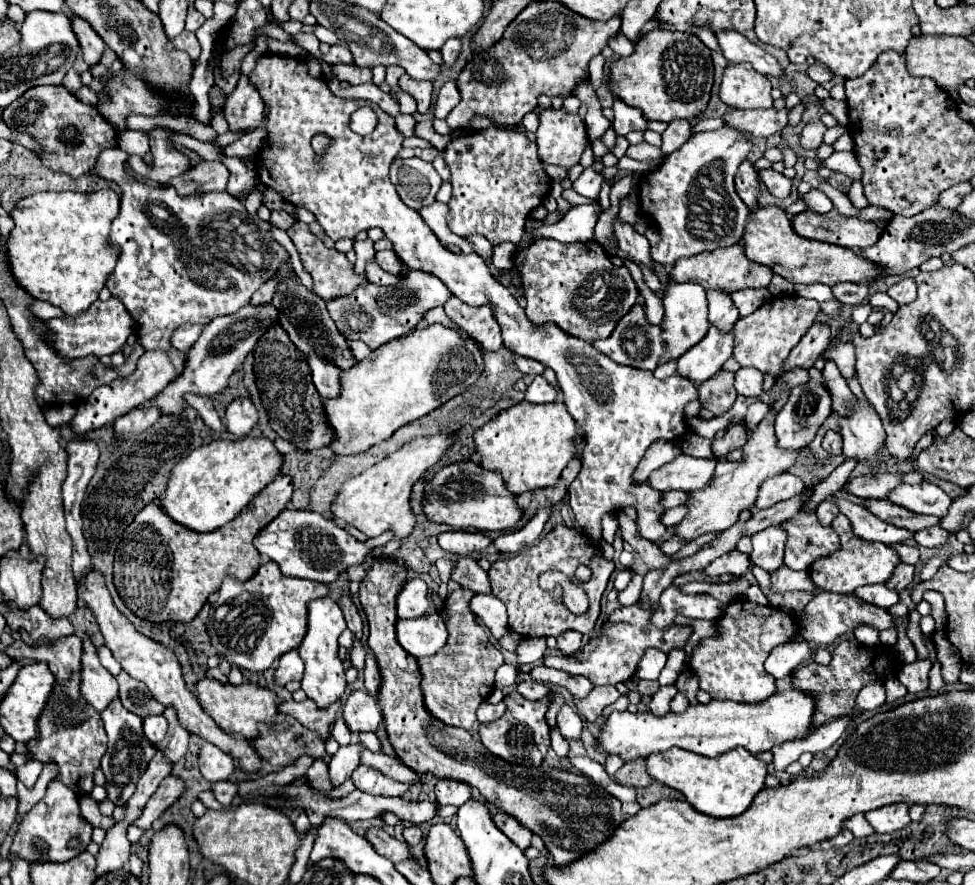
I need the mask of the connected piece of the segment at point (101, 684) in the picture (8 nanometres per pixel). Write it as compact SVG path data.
M88 633L82 643L82 697L86 697L94 709L102 711L110 699L118 697L118 683L100 665L96 647L92 645Z

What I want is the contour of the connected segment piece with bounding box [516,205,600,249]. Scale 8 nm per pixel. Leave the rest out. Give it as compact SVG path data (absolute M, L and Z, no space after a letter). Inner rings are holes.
M578 205L572 207L558 223L538 227L534 231L526 231L526 237L516 245L516 249L526 249L530 241L536 241L538 237L550 237L562 243L574 243L574 241L592 241L594 239L594 225L596 225L596 211L600 205Z

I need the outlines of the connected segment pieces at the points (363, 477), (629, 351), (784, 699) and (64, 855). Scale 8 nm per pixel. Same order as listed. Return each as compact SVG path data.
M436 435L436 437L418 437L406 443L402 449L388 455L384 461L376 463L374 467L366 469L354 479L348 479L342 485L336 499L332 501L330 513L342 523L348 523L358 531L362 531L368 539L378 537L384 531L392 531L396 541L404 541L412 533L416 521L410 509L412 485L424 475L426 469L430 469L446 455L452 441L454 441L452 435Z
M636 303L630 309L630 313L626 317L622 317L622 321L616 325L614 333L608 339L596 341L594 347L598 351L602 351L604 355L608 355L618 365L636 367L636 369L644 369L644 371L654 371L658 367L658 357L664 353L664 343L662 343L660 333L662 333L662 329L658 325L652 327L652 325L646 323L646 311L640 303Z
M790 689L786 693L774 693L758 705L742 705L736 701L710 701L706 705L690 705L684 713L668 711L662 717L652 715L650 711L610 713L608 719L604 719L604 725L600 727L596 747L606 757L618 755L624 763L648 757L656 751L666 751L672 745L704 757L718 757L734 747L744 747L756 755L760 751L770 751L774 745L780 745L784 741L800 737L804 739L810 733L812 713L814 699L796 689Z
M58 779L50 781L44 799L40 799L20 823L20 829L12 843L12 855L20 855L26 861L68 861L80 855L92 841L92 825L84 821L78 809L78 797Z

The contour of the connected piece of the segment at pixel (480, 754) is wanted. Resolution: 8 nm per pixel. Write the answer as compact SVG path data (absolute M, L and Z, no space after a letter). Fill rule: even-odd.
M372 559L372 563L374 567L360 583L360 601L370 625L368 647L374 651L382 673L378 703L382 707L390 743L400 761L416 773L430 773L438 779L454 779L476 787L488 803L494 803L500 811L514 815L520 825L536 833L544 841L556 865L568 865L608 839L624 819L620 813L622 803L608 795L592 779L582 773L570 773L556 767L542 769L502 761L466 729L442 725L426 711L420 691L418 663L400 647L394 629L398 619L396 595L402 589L408 571L388 559Z

